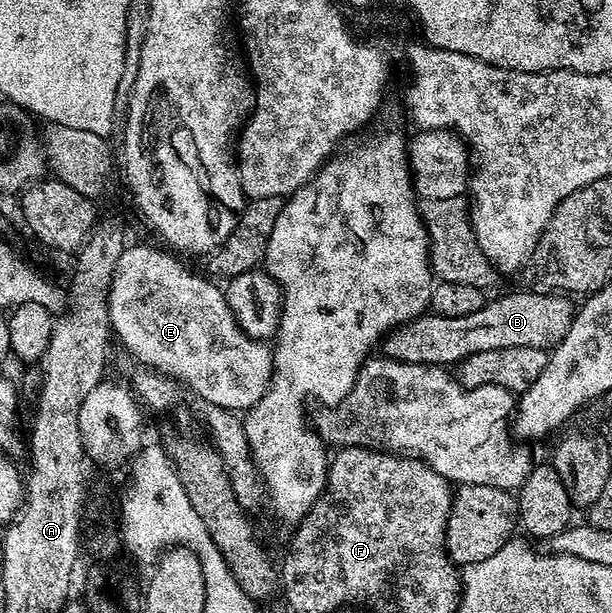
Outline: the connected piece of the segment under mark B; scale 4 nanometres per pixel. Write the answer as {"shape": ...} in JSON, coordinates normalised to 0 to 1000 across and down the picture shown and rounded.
{"shape":[[[830,478],[825,485],[810,485],[806,491],[792,489],[781,507],[773,507],[768,514],[757,514],[747,519],[725,519],[716,511],[704,507],[694,509],[691,514],[680,517],[673,524],[662,524],[652,533],[641,538],[624,558],[626,581],[644,586],[645,589],[662,589],[672,595],[716,595],[721,599],[745,599],[752,591],[760,589],[768,579],[781,579],[781,573],[807,573],[809,569],[832,569],[833,566],[879,566],[891,573],[900,571],[925,546],[925,540],[931,540],[935,520],[938,515],[938,498],[933,498],[922,485],[913,485],[908,478]]]}

